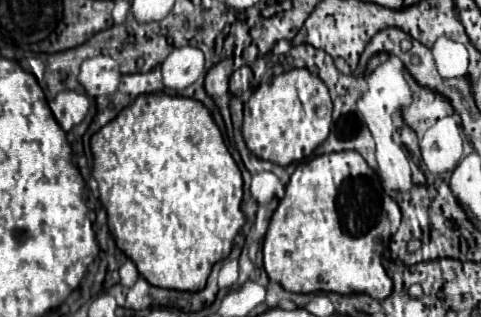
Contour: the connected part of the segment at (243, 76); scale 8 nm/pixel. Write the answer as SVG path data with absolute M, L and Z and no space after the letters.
M247 65L234 71L229 81L229 89L234 96L240 96L250 89L253 72Z

